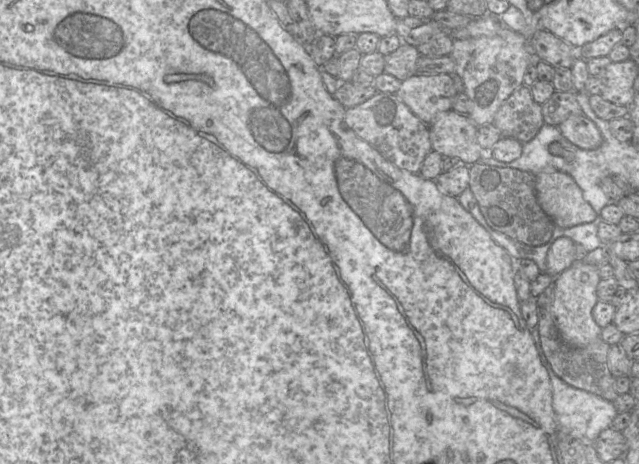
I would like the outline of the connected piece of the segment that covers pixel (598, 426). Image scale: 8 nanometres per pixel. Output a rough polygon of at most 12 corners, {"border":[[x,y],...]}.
{"border":[[538,325],[529,330],[548,368],[558,437],[594,443],[618,414],[613,402],[552,370]]}

